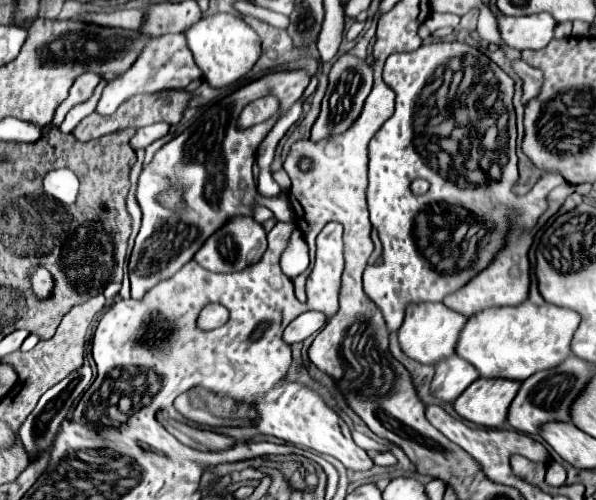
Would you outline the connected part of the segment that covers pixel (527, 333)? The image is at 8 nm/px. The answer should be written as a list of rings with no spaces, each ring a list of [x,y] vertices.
[[[533,285],[529,299],[523,305],[487,309],[469,317],[457,343],[457,355],[475,365],[481,377],[525,381],[529,375],[551,369],[571,355],[569,343],[579,323],[579,313],[547,303],[537,285]]]

